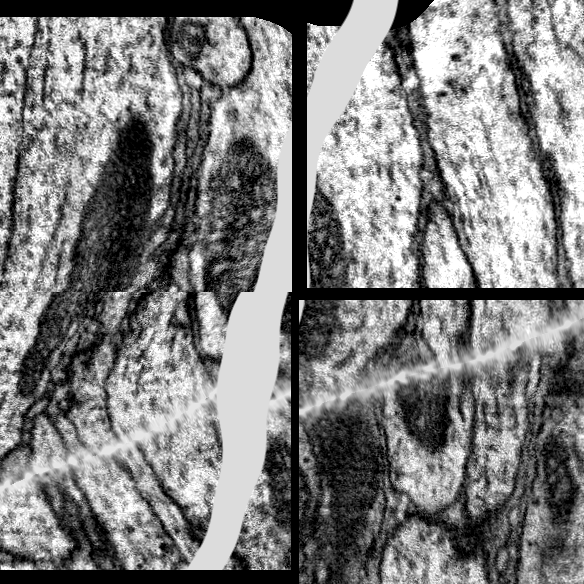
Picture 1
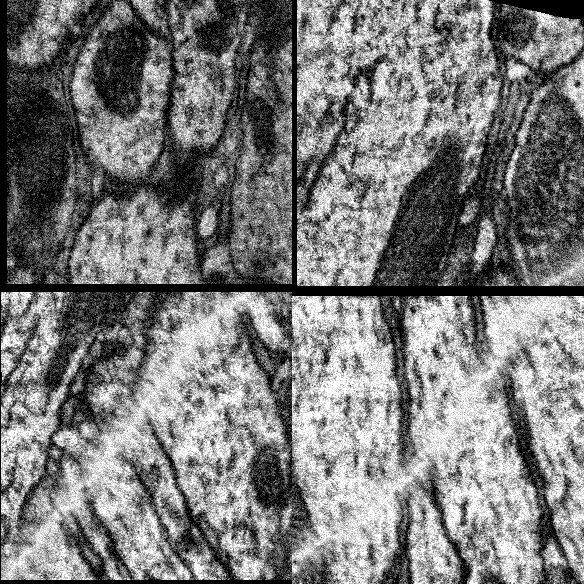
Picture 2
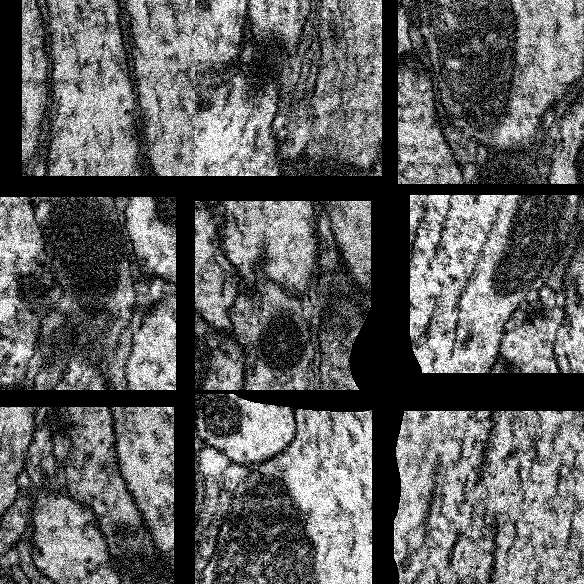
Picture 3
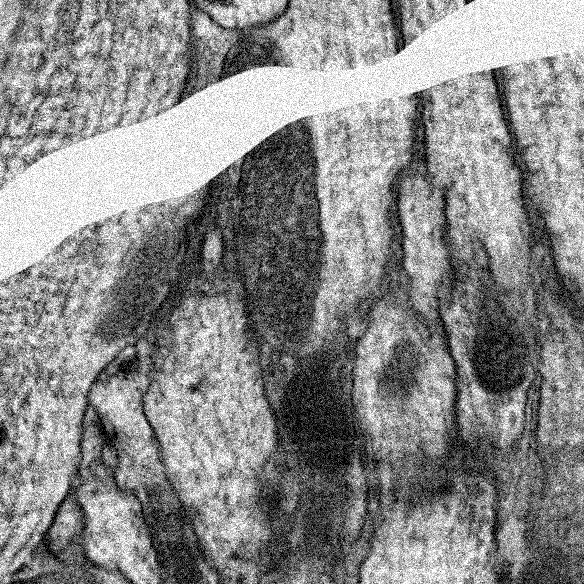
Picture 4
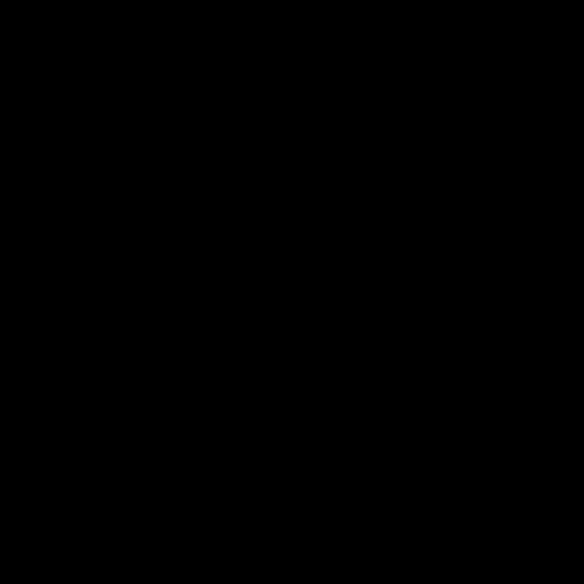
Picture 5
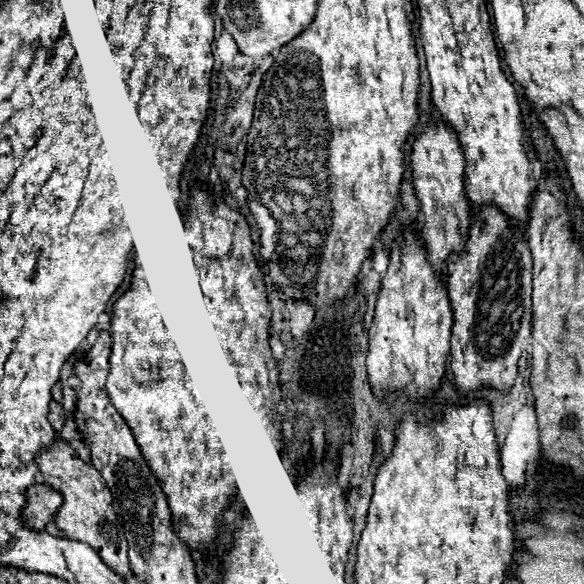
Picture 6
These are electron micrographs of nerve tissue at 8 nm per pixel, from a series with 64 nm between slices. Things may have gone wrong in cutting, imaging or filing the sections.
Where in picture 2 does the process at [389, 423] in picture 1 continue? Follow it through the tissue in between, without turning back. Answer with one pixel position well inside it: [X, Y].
[121, 87]

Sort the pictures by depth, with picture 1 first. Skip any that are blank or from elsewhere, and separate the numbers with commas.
1, 2, 3, 4, 6

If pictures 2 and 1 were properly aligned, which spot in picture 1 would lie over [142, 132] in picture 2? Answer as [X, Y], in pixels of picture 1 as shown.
[445, 455]

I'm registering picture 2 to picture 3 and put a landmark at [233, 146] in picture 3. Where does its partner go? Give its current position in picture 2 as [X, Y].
[160, 237]

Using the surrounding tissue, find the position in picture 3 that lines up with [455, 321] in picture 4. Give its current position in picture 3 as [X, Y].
[239, 311]

